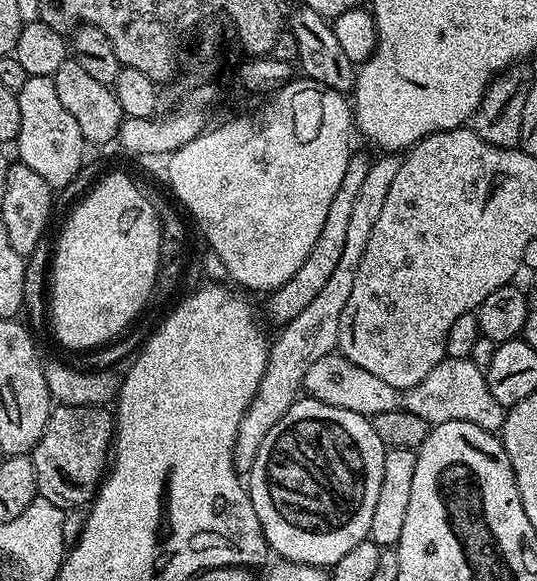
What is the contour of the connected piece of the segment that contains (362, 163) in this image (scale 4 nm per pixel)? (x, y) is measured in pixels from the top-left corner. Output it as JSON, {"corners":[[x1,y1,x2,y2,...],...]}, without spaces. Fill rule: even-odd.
{"corners":[[354,152,350,156,347,171,343,171,343,183,339,183,339,191,335,191,335,199,331,199,331,207,327,210,327,220,323,222,323,228,319,230,319,239,315,239,315,247,311,247,311,255,307,255,303,267,299,267,299,271,295,271,295,275,291,275,287,283,283,283,280,289,272,290,268,294,269,302,265,305,265,313,277,324,277,327,289,325,291,319,299,315,299,311,305,310,319,296,319,291,323,291,327,279,331,279,332,273,335,272,335,266,339,263,339,258,343,256,347,226,359,196,359,186,365,182,370,164,371,157,365,153]]}

